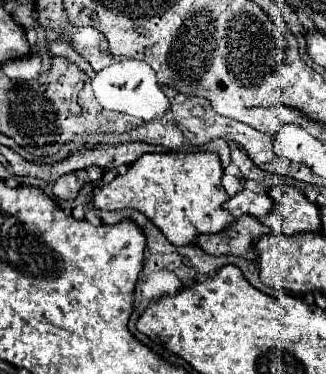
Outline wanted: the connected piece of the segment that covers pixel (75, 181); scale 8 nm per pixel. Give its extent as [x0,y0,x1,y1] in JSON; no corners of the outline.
[53,170,89,200]

